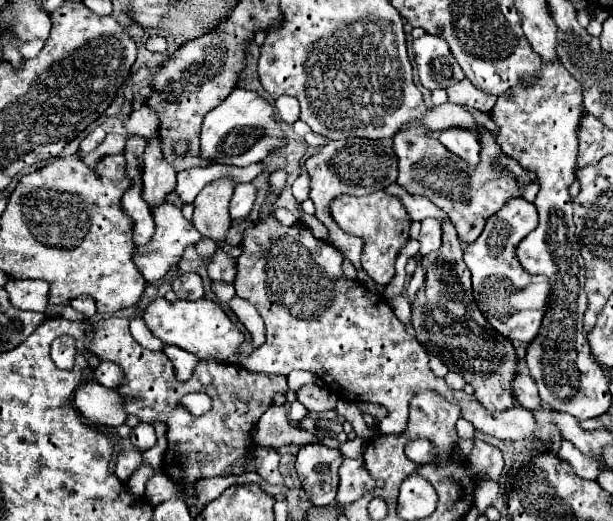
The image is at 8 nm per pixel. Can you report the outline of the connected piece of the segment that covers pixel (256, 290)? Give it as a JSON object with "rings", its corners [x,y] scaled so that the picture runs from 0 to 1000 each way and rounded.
{"rings":[[[439,413],[432,424],[400,443],[393,470],[400,474],[400,486],[390,493],[383,555],[393,574],[416,585],[416,593],[432,616],[436,647],[426,666],[419,666],[406,685],[390,693],[390,701],[403,712],[439,720],[471,720],[481,708],[507,712],[520,727],[527,727],[530,743],[543,750],[553,766],[625,777],[635,789],[635,797],[618,810],[622,833],[654,835],[654,827],[664,823],[670,762],[697,747],[723,758],[732,774],[746,774],[755,804],[768,808],[772,820],[791,835],[830,846],[847,846],[869,835],[876,816],[869,808],[866,789],[840,777],[834,785],[801,793],[791,781],[785,781],[785,774],[778,774],[772,758],[732,747],[729,735],[703,712],[693,666],[670,639],[661,635],[661,624],[641,605],[638,589],[628,582],[628,570],[599,559],[586,539],[566,539],[556,516],[560,489],[533,463],[514,459],[494,428],[465,436]]]}

